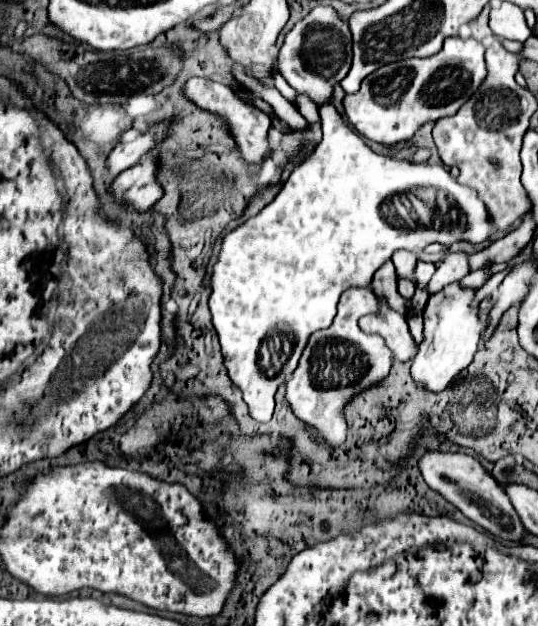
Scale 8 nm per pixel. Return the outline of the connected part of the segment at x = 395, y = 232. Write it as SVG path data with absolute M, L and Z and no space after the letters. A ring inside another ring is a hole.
M326 102L318 106L318 112L324 136L312 156L306 158L310 162L318 160L318 164L296 166L288 182L266 208L262 208L254 218L248 218L244 224L224 236L216 260L216 270L212 274L210 312L212 324L220 338L224 366L230 380L240 388L252 418L258 422L270 420L278 386L298 366L298 358L308 342L308 336L332 324L338 298L348 286L370 286L374 272L384 266L396 250L420 252L432 242L470 242L472 246L478 246L492 240L500 232L492 224L488 208L480 200L478 192L470 186L460 184L442 166L410 164L404 158L380 156L372 152L352 128L344 124L334 106ZM418 186L430 186L442 192L442 196L448 198L454 208L446 212L436 212L438 216L430 218L430 222L428 216L412 218L408 194Z

